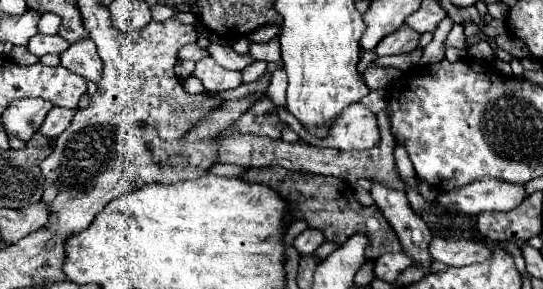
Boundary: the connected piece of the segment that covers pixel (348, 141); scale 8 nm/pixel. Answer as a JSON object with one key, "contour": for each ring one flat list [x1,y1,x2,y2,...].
{"contour":[[350,104,348,108,342,110,342,116,334,124,330,124,330,132,326,138,314,138,290,112,284,108,278,108,278,116,282,122,286,122,298,136,300,142,310,144,310,146,320,146,320,148,336,148,336,150,366,150,374,148,380,142,380,130,376,116,362,104]]}

